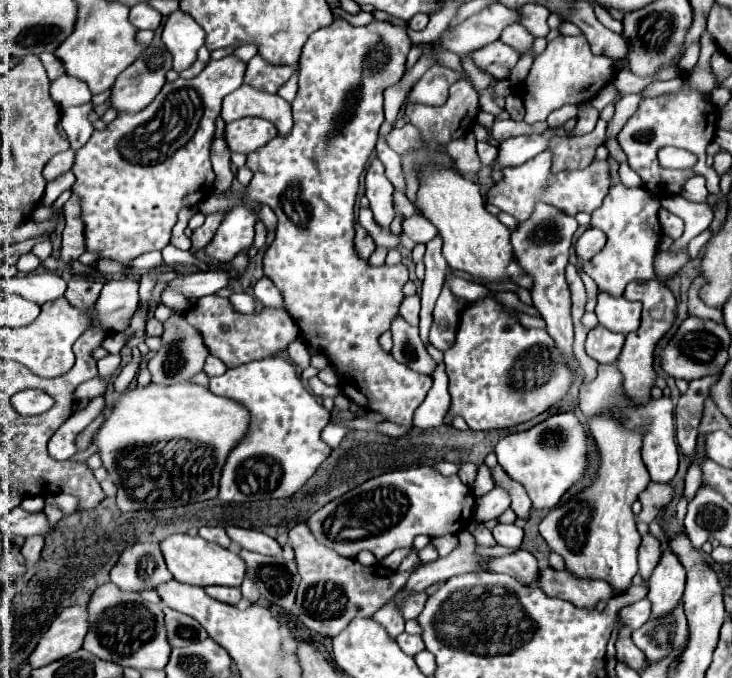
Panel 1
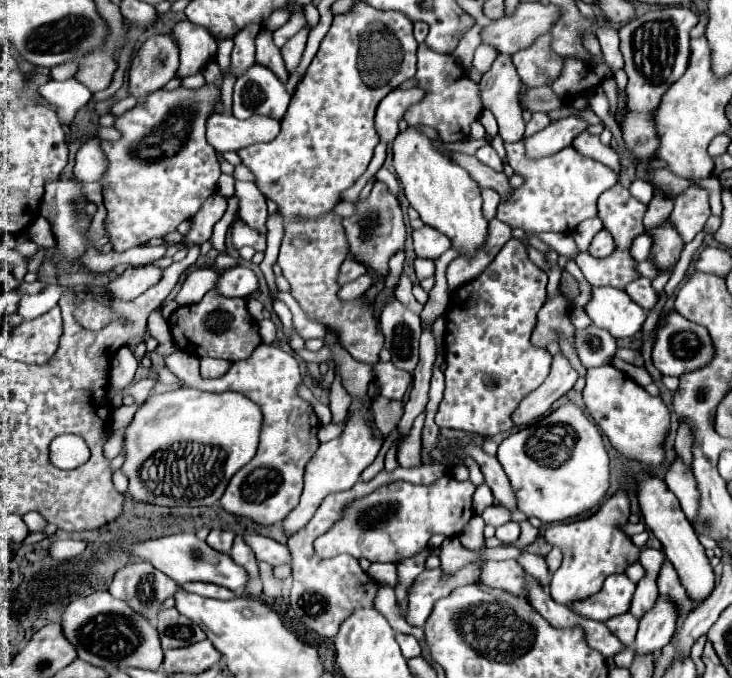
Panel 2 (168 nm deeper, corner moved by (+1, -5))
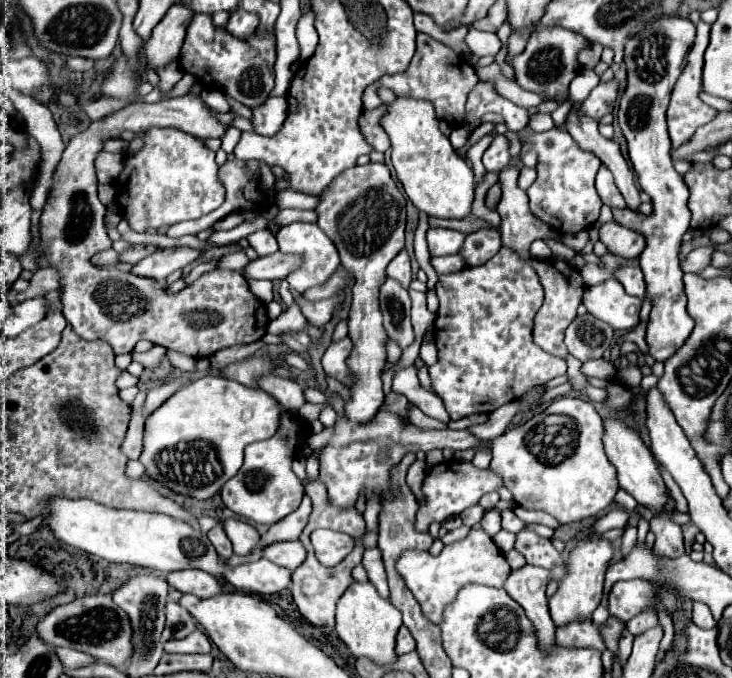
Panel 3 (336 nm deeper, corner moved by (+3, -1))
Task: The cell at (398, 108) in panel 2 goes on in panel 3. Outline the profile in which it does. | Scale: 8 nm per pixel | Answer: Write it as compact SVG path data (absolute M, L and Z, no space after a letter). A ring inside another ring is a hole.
M379 105L377 109L365 111L361 115L361 131L367 139L369 145L373 145L375 151L387 151L389 149L389 137L385 133L385 129L381 127L381 119L387 113L385 105Z

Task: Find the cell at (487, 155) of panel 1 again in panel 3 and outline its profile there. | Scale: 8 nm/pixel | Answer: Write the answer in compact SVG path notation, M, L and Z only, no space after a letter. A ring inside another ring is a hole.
M495 135L493 137L491 145L483 153L483 165L485 165L487 171L495 171L497 173L503 167L507 167L509 159L511 159L507 147L509 147L509 141L505 139L505 135Z

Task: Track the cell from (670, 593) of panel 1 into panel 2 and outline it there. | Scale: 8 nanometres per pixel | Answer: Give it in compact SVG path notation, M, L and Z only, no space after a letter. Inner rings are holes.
M657 599L655 607L639 621L635 653L647 655L665 647L675 631L675 607L667 599Z

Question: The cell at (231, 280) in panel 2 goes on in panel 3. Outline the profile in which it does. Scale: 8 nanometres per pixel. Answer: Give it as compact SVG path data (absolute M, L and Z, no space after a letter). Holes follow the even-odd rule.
M273 253L267 257L259 257L255 261L249 261L249 265L241 271L245 279L283 279L287 277L293 269L297 269L301 259L297 255L285 255L285 253Z

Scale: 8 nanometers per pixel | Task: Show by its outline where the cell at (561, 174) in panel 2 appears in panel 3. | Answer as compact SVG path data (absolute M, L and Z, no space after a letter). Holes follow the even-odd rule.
M525 127L517 133L517 137L521 145L529 145L529 149L537 153L537 179L527 189L531 213L553 229L567 225L569 233L589 229L597 221L603 205L595 191L595 175L601 167L601 161L593 153L579 149L565 129L553 127L545 133L533 133L533 129Z

